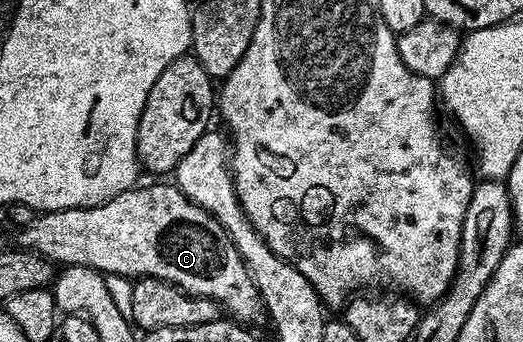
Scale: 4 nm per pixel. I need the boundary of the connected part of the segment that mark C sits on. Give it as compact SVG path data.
M159 180L156 186L143 186L144 184L136 185L130 190L121 192L117 196L113 196L109 200L105 200L96 206L86 206L85 208L69 208L68 210L49 210L40 213L32 220L30 224L22 227L18 231L18 245L24 250L32 250L34 254L39 254L43 258L47 258L53 264L58 264L60 267L68 266L88 266L99 271L100 274L120 274L132 280L140 278L160 278L169 284L178 286L187 294L193 295L194 298L211 298L219 306L220 311L224 315L230 316L234 321L240 324L251 324L247 322L264 321L265 309L263 306L263 298L259 295L259 289L256 288L255 282L251 279L251 273L247 270L247 265L241 260L241 252L237 252L237 248L233 244L233 240L229 236L229 232L225 232L225 228L221 228L221 224L209 212L205 212L205 208L201 208L197 204L193 204L193 200L189 200L180 191L178 186L168 184L166 181Z

